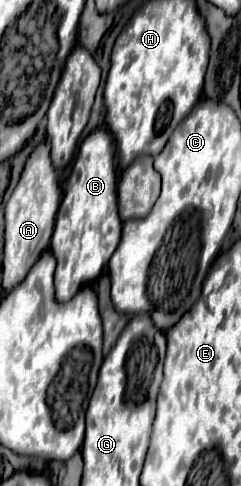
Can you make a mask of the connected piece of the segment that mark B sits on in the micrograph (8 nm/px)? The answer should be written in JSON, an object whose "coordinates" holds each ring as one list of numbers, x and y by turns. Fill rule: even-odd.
{"coordinates":[[98,127,80,143,56,217,50,251,58,261,54,273,58,301,72,299,80,287,100,277,120,243,120,231,122,221,116,207,116,149,110,133]]}

